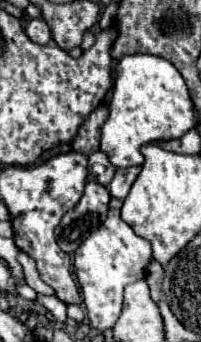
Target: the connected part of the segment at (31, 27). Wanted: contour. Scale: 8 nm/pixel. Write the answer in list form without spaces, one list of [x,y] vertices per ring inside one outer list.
[[[29,20],[25,26],[25,34],[35,44],[49,44],[51,42],[51,30],[43,20]]]

